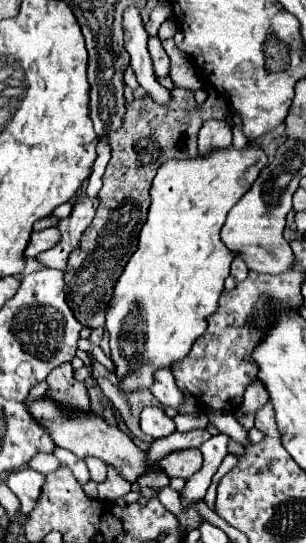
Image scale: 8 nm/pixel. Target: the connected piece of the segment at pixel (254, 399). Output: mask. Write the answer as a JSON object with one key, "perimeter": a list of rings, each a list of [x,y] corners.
{"perimeter":[[[256,379],[256,381],[246,389],[244,403],[242,403],[240,411],[242,411],[242,413],[256,413],[266,401],[268,401],[268,391],[266,391],[266,387]]]}

